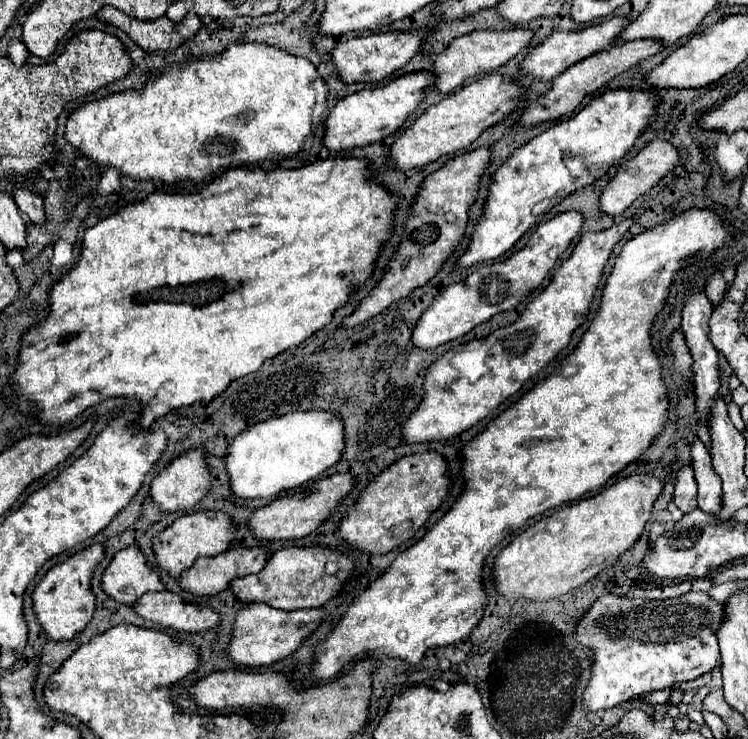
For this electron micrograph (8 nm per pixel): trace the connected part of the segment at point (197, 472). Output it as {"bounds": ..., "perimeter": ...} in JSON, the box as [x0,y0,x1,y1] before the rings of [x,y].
{"bounds":[150,448,212,512],"perimeter":[[[190,448],[188,452],[184,452],[182,456],[174,458],[170,462],[168,468],[164,468],[150,486],[150,496],[156,502],[156,506],[164,512],[176,512],[176,510],[186,510],[192,508],[194,504],[198,504],[210,490],[212,484],[212,474],[210,468],[206,464],[204,458],[204,450],[202,448]]]}

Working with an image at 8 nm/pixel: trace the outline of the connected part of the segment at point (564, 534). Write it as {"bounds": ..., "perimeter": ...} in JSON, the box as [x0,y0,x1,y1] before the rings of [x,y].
{"bounds":[494,474,664,600],"perimeter":[[[632,474],[626,476],[612,486],[604,488],[592,498],[580,500],[578,504],[566,506],[566,518],[542,518],[528,526],[524,532],[520,532],[496,558],[494,578],[498,594],[506,598],[528,598],[528,600],[550,600],[556,596],[562,596],[596,574],[600,574],[606,566],[614,564],[626,550],[634,546],[634,542],[640,540],[646,522],[652,516],[654,502],[660,498],[664,488],[664,482],[660,482],[656,476],[650,474]]]}

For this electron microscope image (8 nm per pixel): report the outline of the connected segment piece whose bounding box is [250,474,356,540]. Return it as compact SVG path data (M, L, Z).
M332 474L328 478L318 480L314 486L310 486L302 492L278 498L272 504L254 512L252 522L250 522L250 530L256 538L262 538L262 540L298 540L298 538L304 538L304 536L312 534L324 520L330 518L330 514L334 512L338 502L350 494L354 482L356 482L354 476L350 476L350 474Z

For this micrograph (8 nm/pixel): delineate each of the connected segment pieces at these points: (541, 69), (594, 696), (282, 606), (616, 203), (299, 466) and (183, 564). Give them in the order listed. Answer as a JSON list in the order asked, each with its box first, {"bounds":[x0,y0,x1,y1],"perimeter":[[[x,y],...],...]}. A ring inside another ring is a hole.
[{"bounds":[522,16,628,80],"perimeter":[[[614,16],[610,20],[604,20],[604,22],[596,24],[596,26],[588,26],[584,30],[572,30],[572,32],[556,30],[542,44],[534,46],[528,52],[528,56],[522,62],[522,72],[524,74],[532,74],[534,78],[540,78],[540,80],[552,80],[554,76],[562,74],[572,64],[576,64],[576,62],[580,62],[580,60],[596,54],[596,52],[602,52],[602,50],[614,46],[614,42],[620,38],[620,32],[624,30],[626,24],[628,24],[628,18]]]},{"bounds":[574,592,726,712],"perimeter":[[[688,592],[670,600],[624,600],[612,594],[598,598],[578,622],[578,632],[574,636],[582,646],[592,648],[594,652],[594,668],[590,684],[584,692],[584,708],[588,712],[612,708],[646,692],[664,690],[678,682],[694,680],[720,666],[716,634],[724,620],[724,606],[726,604],[712,600],[706,592]]]},{"bounds":[230,546,356,610],"perimeter":[[[308,546],[308,548],[282,548],[272,554],[264,570],[258,574],[240,576],[230,584],[230,590],[238,596],[240,602],[266,602],[278,610],[304,610],[320,608],[330,598],[334,598],[342,586],[352,578],[356,564],[352,558],[334,548]]]},{"bounds":[600,138,680,216],"perimeter":[[[654,138],[644,150],[640,150],[636,154],[636,158],[628,160],[620,170],[618,174],[610,180],[610,184],[604,188],[602,196],[600,196],[600,208],[604,214],[610,214],[610,216],[616,216],[616,214],[622,214],[638,196],[646,194],[648,190],[652,190],[666,174],[670,174],[676,164],[680,162],[680,152],[666,140],[660,140],[660,138]]]},{"bounds":[224,410,344,498],"perimeter":[[[328,410],[292,412],[254,424],[230,442],[224,458],[232,492],[240,498],[274,498],[284,490],[300,488],[340,462],[344,446],[344,422]]]},{"bounds":[154,510,236,578],"perimeter":[[[200,510],[194,514],[182,516],[154,538],[156,562],[170,576],[180,578],[180,574],[188,570],[200,556],[214,556],[214,554],[222,554],[230,550],[234,542],[234,534],[236,534],[236,522],[224,512],[218,512],[218,518],[210,518],[208,512],[216,512],[216,510]]]}]

